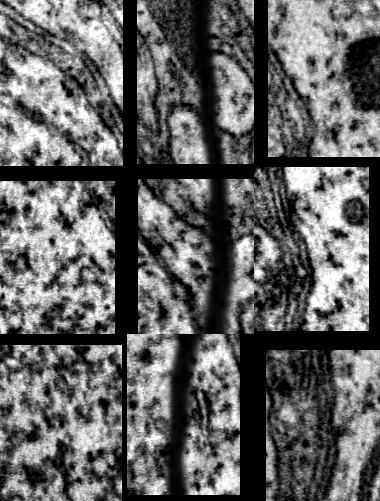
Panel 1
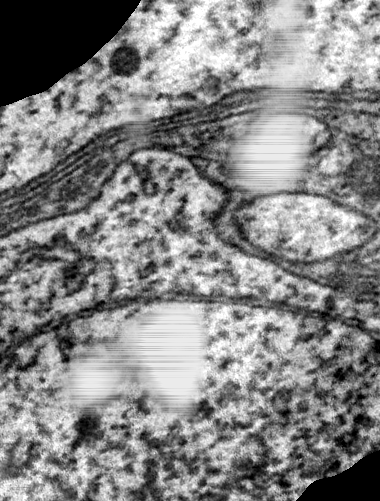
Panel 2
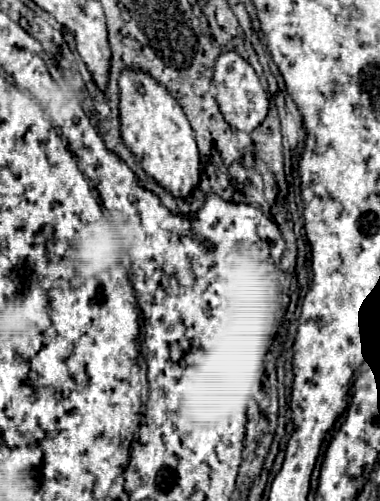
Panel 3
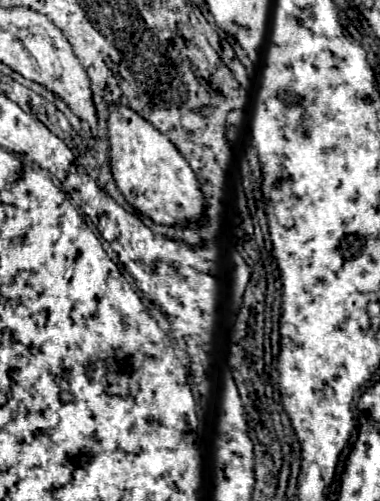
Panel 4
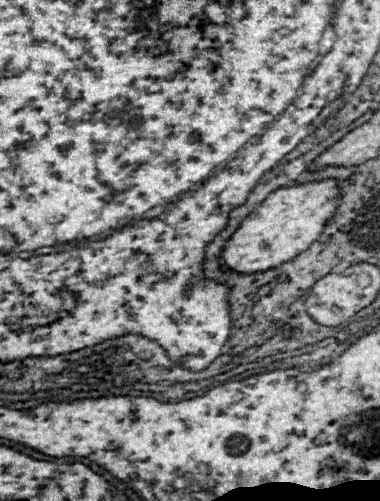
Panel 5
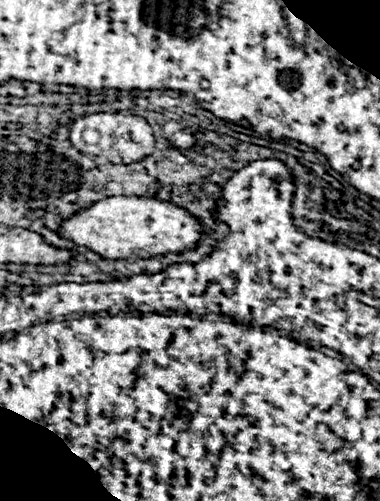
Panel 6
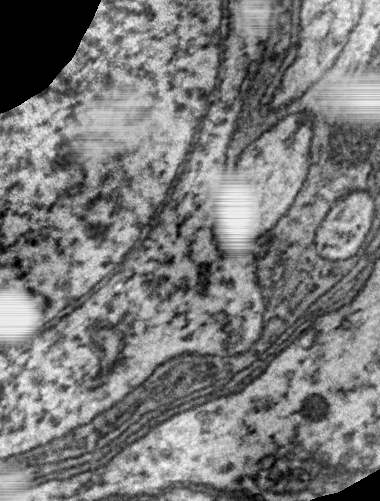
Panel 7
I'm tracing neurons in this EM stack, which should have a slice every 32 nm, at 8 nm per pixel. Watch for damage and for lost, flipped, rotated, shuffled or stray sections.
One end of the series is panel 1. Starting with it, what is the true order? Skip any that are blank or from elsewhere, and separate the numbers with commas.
1, 6, 5, 3, 7, 2, 4

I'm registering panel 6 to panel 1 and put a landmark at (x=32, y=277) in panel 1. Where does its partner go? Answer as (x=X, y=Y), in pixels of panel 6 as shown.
(x=136, y=406)

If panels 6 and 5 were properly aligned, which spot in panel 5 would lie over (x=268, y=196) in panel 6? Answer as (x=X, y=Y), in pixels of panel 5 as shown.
(x=186, y=338)

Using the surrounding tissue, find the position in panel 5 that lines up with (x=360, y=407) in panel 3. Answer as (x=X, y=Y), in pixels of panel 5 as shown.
(x=53, y=470)

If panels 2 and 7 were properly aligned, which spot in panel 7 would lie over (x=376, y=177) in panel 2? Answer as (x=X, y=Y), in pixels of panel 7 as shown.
(x=355, y=135)

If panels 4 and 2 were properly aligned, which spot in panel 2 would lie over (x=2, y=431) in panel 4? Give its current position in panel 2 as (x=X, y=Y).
(x=146, y=476)

